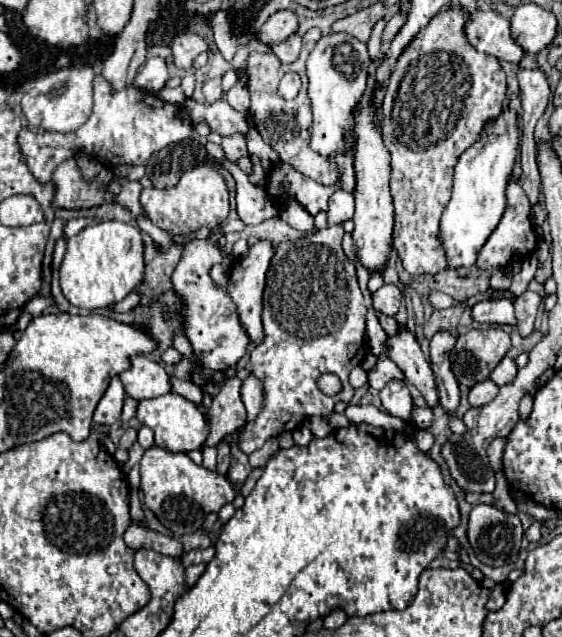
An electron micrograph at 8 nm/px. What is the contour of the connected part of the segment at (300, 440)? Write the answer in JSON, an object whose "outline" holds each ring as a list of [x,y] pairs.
{"outline":[[[301,426],[299,429],[296,428],[292,432],[292,436],[294,436],[294,442],[298,446],[308,446],[312,442],[312,432],[306,426]]]}

